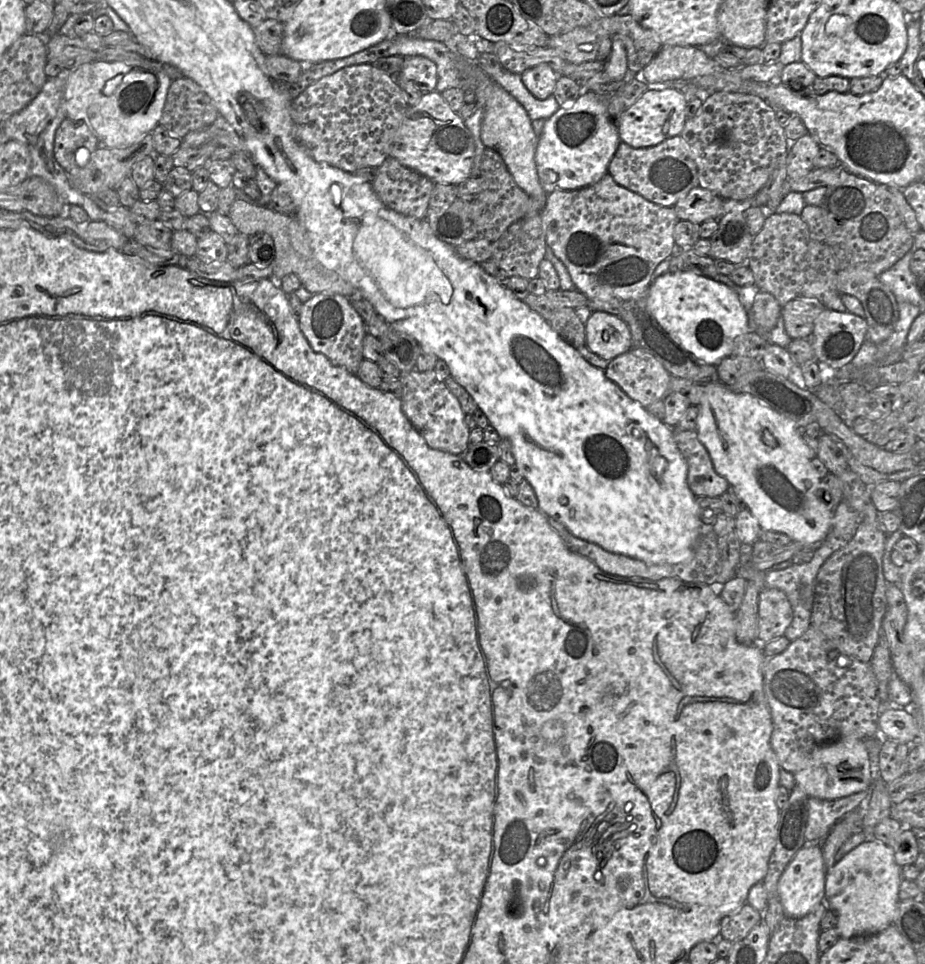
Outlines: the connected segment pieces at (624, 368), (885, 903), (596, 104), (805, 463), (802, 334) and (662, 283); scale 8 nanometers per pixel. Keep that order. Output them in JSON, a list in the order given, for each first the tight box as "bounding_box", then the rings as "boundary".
[{"bounding_box":[605,348,672,408],"boundary":[[[631,348],[609,361],[605,376],[644,408],[664,399],[672,377],[652,354],[641,348]]]},{"bounding_box":[825,837,900,938],"boundary":[[[873,837],[849,851],[826,872],[825,903],[837,916],[836,928],[841,938],[853,938],[879,933],[894,924],[899,903],[900,866],[894,859],[893,849]]]},{"bounding_box":[535,91,620,195],"boundary":[[[584,91],[573,103],[560,107],[546,119],[535,152],[537,172],[545,193],[548,195],[555,190],[578,190],[599,182],[608,173],[609,163],[620,142],[617,123],[610,116],[607,103],[595,92]]]},{"bounding_box":[696,382,834,543],"boundary":[[[722,382],[705,385],[698,407],[696,432],[706,448],[715,471],[724,477],[756,517],[761,530],[788,535],[793,542],[822,543],[832,528],[834,511],[828,507],[829,492],[819,491],[821,479],[811,464],[810,451],[801,428],[764,401],[748,393],[737,393]]]},{"bounding_box":[781,298,826,339],"boundary":[[[796,298],[781,307],[786,333],[792,339],[809,338],[817,317],[826,309],[816,299]]]},{"bounding_box":[647,271,750,365],"boundary":[[[691,271],[666,272],[655,278],[647,290],[647,307],[652,316],[694,357],[715,365],[730,357],[734,340],[750,331],[748,315],[736,290],[724,283]]]}]

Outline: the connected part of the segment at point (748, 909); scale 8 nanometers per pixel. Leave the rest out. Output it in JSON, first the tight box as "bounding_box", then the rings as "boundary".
{"bounding_box":[718,903,763,942],"boundary":[[[744,903],[738,910],[722,918],[718,935],[730,942],[741,940],[762,921],[763,913]]]}

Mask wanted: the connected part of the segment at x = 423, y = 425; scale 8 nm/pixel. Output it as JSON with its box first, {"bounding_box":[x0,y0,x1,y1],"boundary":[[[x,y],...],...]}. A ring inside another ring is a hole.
{"bounding_box":[400,370,471,455],"boundary":[[[413,370],[401,373],[402,383],[400,398],[402,411],[413,427],[433,449],[445,451],[454,455],[462,455],[469,446],[471,429],[465,423],[463,412],[458,399],[449,390],[444,381],[437,377],[434,370],[419,372]]]}

